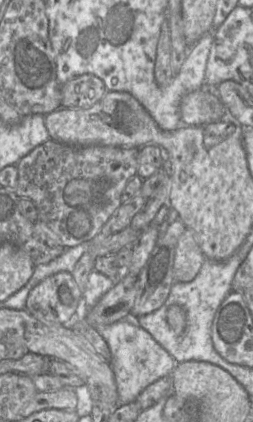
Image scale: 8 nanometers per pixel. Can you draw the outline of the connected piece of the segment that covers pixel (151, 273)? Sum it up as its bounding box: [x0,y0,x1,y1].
[130,218,186,318]

